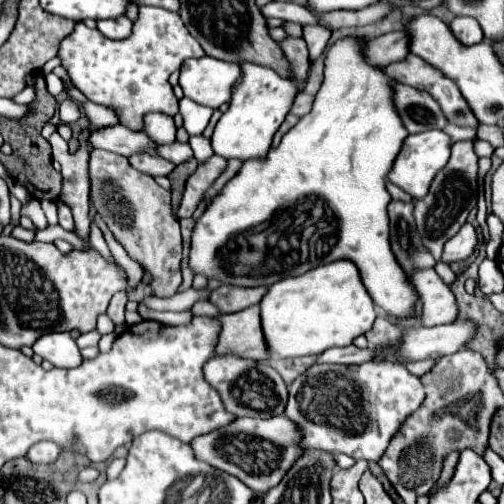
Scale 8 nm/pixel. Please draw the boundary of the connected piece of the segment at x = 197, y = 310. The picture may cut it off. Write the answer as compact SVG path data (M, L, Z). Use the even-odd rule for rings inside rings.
M199 300L189 308L191 314L195 316L221 316L221 312L217 310L217 306L213 306L213 302L209 300Z

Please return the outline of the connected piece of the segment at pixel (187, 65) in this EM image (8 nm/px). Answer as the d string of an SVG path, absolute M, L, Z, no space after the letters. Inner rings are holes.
M203 56L203 58L191 58L183 62L179 84L185 96L191 98L193 102L209 108L219 108L231 100L231 88L239 80L239 76L241 76L241 68L235 62L221 62L217 58Z

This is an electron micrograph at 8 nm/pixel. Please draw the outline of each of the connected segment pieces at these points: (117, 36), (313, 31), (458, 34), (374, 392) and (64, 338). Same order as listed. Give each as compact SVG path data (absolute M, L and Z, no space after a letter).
M119 16L115 20L97 20L97 28L103 36L107 36L111 40L123 40L131 34L133 22L127 16Z
M309 24L303 26L303 40L307 42L311 60L321 56L321 52L325 50L325 46L329 42L329 36L331 36L331 32L325 30L323 26L309 26Z
M457 16L451 22L451 32L463 44L479 44L483 40L483 32L481 32L481 28L479 28L479 24L477 24L475 18Z
M367 362L359 366L315 364L289 386L289 402L285 414L303 430L303 446L331 454L341 452L355 460L365 458L377 462L383 456L385 448L389 446L389 440L393 438L401 422L419 408L423 398L425 392L419 378L407 372L405 366L397 362Z
M69 332L43 334L35 342L33 352L39 354L43 360L49 360L57 368L75 368L83 360L79 346Z

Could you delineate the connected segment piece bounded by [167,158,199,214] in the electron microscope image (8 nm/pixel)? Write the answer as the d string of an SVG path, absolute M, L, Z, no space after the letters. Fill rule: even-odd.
M191 158L189 162L185 162L185 164L179 164L167 178L171 180L171 194L173 194L173 202L171 202L171 206L173 206L173 214L177 212L177 206L179 206L179 202L181 202L181 196L183 196L183 190L185 190L185 182L187 182L187 178L193 174L193 170L197 168L197 160L195 158Z

